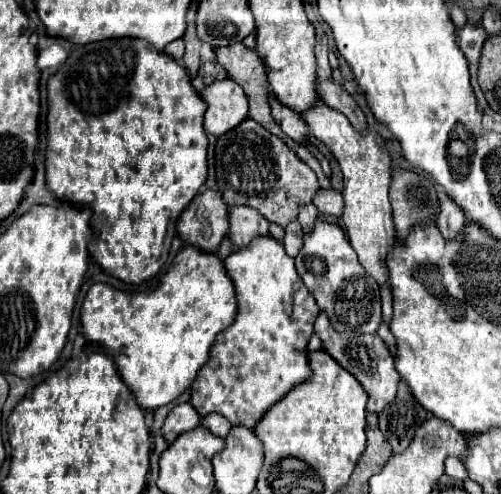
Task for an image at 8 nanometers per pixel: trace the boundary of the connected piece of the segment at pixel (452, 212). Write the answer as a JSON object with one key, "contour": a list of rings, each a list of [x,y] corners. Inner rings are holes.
{"contour":[[[441,195],[439,199],[439,215],[437,215],[437,227],[443,233],[443,237],[451,239],[465,227],[465,211],[447,195]]]}

